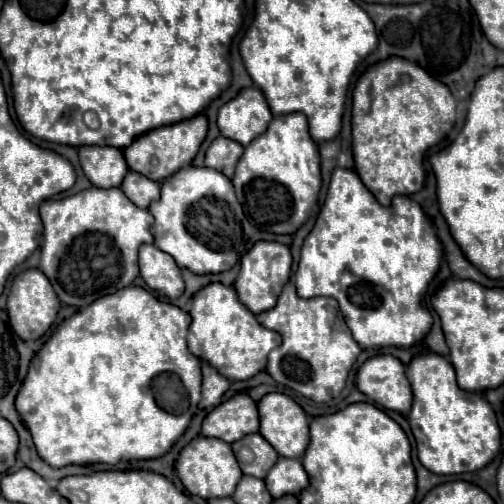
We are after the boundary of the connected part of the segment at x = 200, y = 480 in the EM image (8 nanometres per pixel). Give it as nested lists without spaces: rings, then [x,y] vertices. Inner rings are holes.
[[[198,435],[180,451],[176,461],[176,475],[190,495],[198,495],[202,499],[216,499],[216,497],[232,497],[242,477],[242,471],[228,443]]]

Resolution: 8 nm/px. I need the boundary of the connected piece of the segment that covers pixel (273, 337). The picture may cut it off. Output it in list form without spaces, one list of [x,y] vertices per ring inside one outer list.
[[[222,283],[206,285],[194,295],[190,317],[192,325],[188,331],[188,347],[192,355],[208,361],[220,375],[228,377],[228,381],[246,381],[264,371],[268,353],[282,341],[276,331],[270,331],[256,321],[254,313],[238,301],[238,295],[232,287]]]

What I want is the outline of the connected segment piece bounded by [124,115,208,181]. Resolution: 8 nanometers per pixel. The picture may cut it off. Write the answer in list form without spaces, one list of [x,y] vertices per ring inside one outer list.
[[[196,115],[192,121],[180,121],[176,125],[166,125],[160,129],[154,129],[152,133],[146,133],[138,137],[130,147],[124,149],[124,157],[128,161],[128,167],[136,173],[146,175],[152,181],[162,181],[170,177],[174,171],[178,171],[184,165],[190,165],[192,159],[196,157],[200,143],[206,137],[208,121],[206,115]]]

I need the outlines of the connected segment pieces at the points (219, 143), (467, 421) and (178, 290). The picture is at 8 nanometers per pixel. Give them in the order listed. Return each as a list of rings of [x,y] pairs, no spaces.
[[[218,137],[208,147],[204,165],[224,173],[226,177],[232,177],[232,173],[236,169],[236,161],[240,159],[240,153],[244,153],[244,147],[240,143],[226,139],[226,137]]]
[[[436,353],[414,357],[406,367],[406,377],[414,395],[410,413],[420,463],[438,475],[470,473],[486,467],[500,449],[500,429],[484,395],[460,389],[450,361]]]
[[[156,245],[140,247],[140,275],[150,289],[168,299],[176,299],[184,293],[184,281],[176,261],[168,253],[156,249]]]

